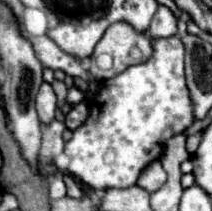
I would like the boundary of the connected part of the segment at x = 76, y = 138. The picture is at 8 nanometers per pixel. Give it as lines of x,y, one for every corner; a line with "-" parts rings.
177,35
167,39
155,39
153,55
149,61
133,65
119,73
117,77
105,79
91,101
87,121
73,131
71,141
65,143
65,155
71,159
69,173
79,177
85,185
95,191
105,187
133,187
139,173
153,161
161,157
163,145
169,137
187,129
193,123
191,117
191,97
185,85
183,73
183,43

